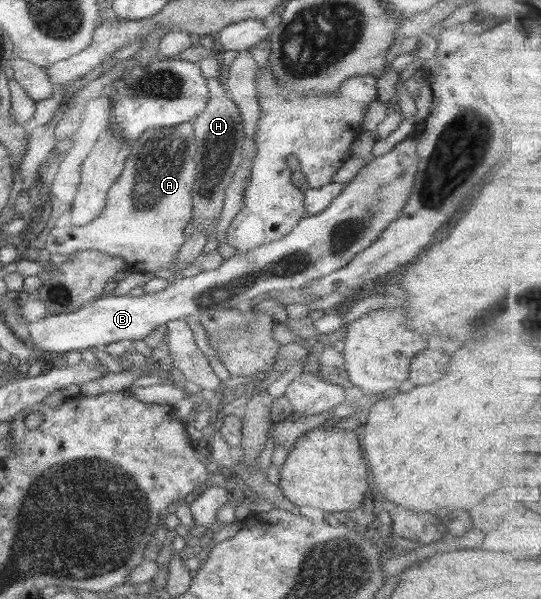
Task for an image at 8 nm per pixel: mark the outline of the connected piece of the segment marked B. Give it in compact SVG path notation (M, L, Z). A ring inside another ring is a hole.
M411 135L396 144L390 152L375 157L348 184L344 185L337 198L334 198L323 212L304 216L297 221L293 230L281 239L261 244L251 251L237 251L233 257L224 260L217 269L203 270L185 279L173 279L167 288L159 292L144 292L137 297L130 294L116 296L107 293L75 312L49 315L37 321L26 321L24 328L28 343L35 342L35 346L42 347L43 351L54 355L71 352L71 350L82 352L95 346L119 341L135 341L141 344L147 335L157 329L157 326L167 324L169 321L184 319L191 315L197 316L203 311L225 311L227 308L251 305L260 299L264 292L279 295L285 289L309 286L313 280L343 268L358 252L375 242L391 221L399 220L403 207L411 195L418 172L417 143L419 142Z

